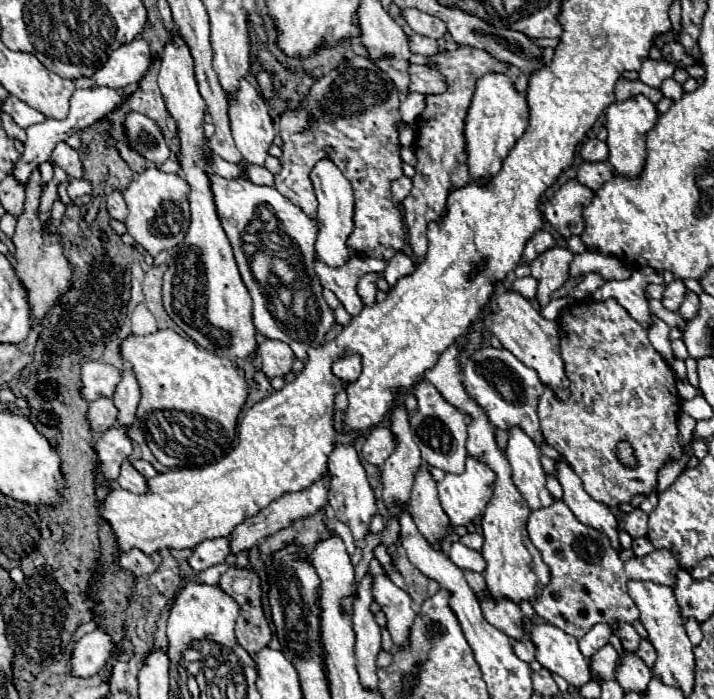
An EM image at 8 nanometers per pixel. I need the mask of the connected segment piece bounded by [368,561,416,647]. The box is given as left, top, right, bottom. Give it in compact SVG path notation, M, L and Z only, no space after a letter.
M372 561L368 567L368 573L374 575L374 599L382 605L382 611L386 613L388 625L386 629L392 635L392 641L396 647L406 647L410 639L410 625L414 623L414 609L412 599L406 591L398 589L384 573L382 565L378 561Z

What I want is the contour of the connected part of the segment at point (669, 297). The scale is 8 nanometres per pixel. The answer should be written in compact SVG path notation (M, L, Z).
M674 279L670 285L666 285L662 303L664 303L664 307L670 309L670 311L678 311L680 303L684 301L684 295L686 295L686 287L684 287L684 283L678 281L678 279Z

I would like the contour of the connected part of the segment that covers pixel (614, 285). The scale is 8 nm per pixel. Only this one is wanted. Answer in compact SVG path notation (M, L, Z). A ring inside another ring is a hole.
M634 269L632 275L626 281L606 281L600 289L592 293L596 301L604 301L610 297L616 297L618 303L644 327L650 329L650 305L646 299L646 287L648 284L664 284L663 275L654 270Z

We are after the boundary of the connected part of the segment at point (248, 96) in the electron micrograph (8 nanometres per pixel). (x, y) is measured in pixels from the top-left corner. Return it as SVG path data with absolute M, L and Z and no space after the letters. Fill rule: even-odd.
M246 79L240 81L240 89L236 95L228 95L228 103L230 103L228 115L230 115L230 125L232 125L232 137L236 141L238 151L242 153L246 163L264 167L264 161L268 157L268 149L272 147L274 135L276 135L268 105L264 103L264 99L258 95L258 91Z

